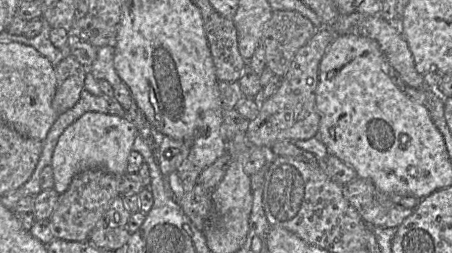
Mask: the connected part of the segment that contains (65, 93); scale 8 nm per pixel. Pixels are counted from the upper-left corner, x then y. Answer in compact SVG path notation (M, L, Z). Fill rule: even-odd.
M66 54L55 67L55 72L57 88L52 107L61 115L79 101L89 69L83 67L72 55Z

